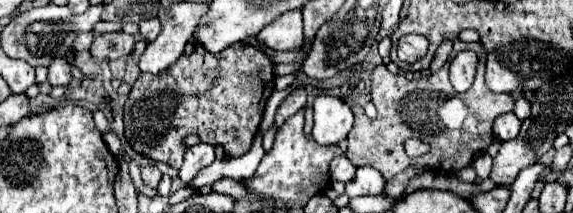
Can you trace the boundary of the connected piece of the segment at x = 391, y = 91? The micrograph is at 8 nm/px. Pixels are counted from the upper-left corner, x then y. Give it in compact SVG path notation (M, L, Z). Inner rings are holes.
M453 39L453 51L447 63L427 79L405 79L403 75L393 75L385 65L379 65L371 73L371 101L377 107L377 117L367 119L365 113L355 113L355 125L347 135L347 157L355 167L373 167L385 179L393 179L405 167L415 165L419 171L425 169L445 169L457 171L473 161L473 157L485 151L495 135L493 121L503 113L511 113L515 107L515 99L509 93L491 93L485 85L485 63L487 53L481 43L465 43L461 39ZM463 49L471 49L479 55L479 67L473 87L467 93L457 93L449 83L449 63L453 55ZM409 137L417 137L431 145L427 155L417 159L407 157L403 149L403 141Z

